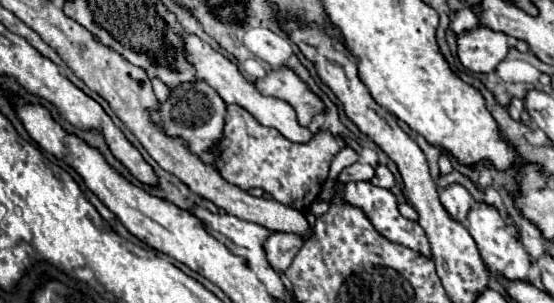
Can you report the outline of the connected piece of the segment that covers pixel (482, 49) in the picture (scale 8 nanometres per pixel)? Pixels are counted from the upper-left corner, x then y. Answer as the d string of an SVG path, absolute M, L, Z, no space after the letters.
M479 26L459 36L457 48L459 48L457 56L467 70L489 74L507 56L509 44L503 32L495 32L491 28Z

